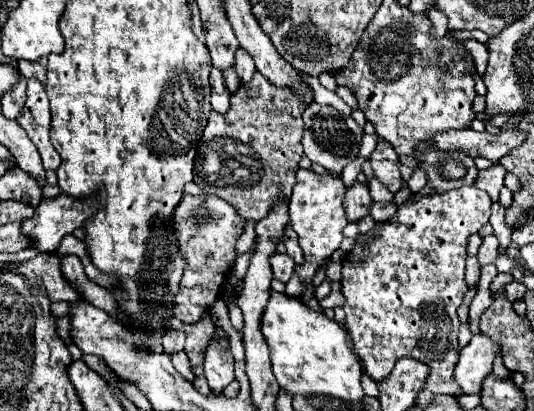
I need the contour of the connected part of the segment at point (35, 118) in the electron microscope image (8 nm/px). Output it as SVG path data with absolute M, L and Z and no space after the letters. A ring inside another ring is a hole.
M28 80L28 100L22 110L22 116L18 116L18 124L26 130L28 138L36 144L42 164L46 170L56 170L62 162L56 148L50 142L50 108L48 108L48 96L44 86L38 80Z

